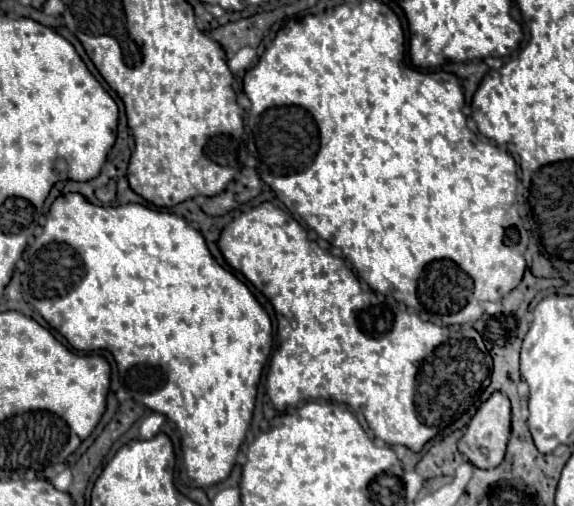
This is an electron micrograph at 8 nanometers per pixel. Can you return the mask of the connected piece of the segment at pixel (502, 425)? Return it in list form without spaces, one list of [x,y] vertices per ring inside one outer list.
[[[494,392],[468,422],[464,436],[458,442],[458,450],[468,458],[468,462],[472,462],[478,468],[496,468],[504,460],[508,436],[510,436],[510,402],[504,394]]]

